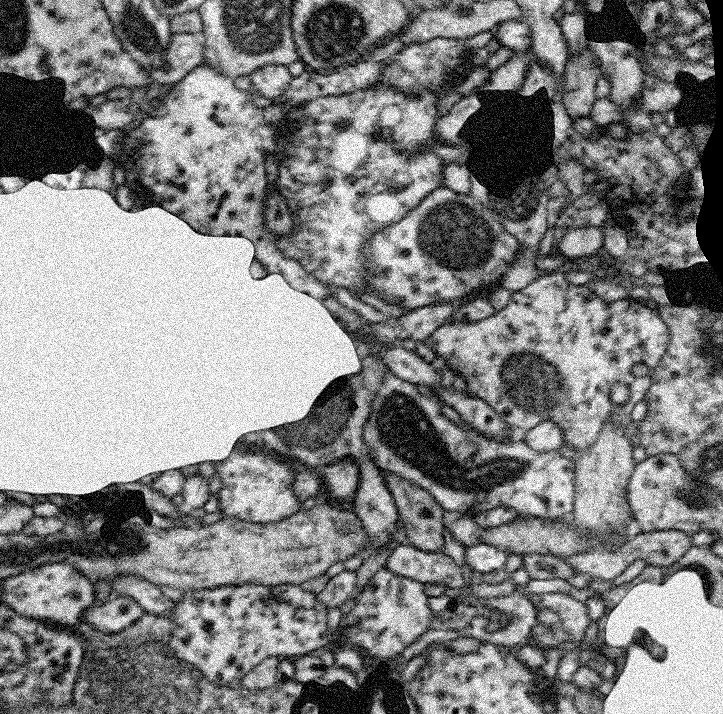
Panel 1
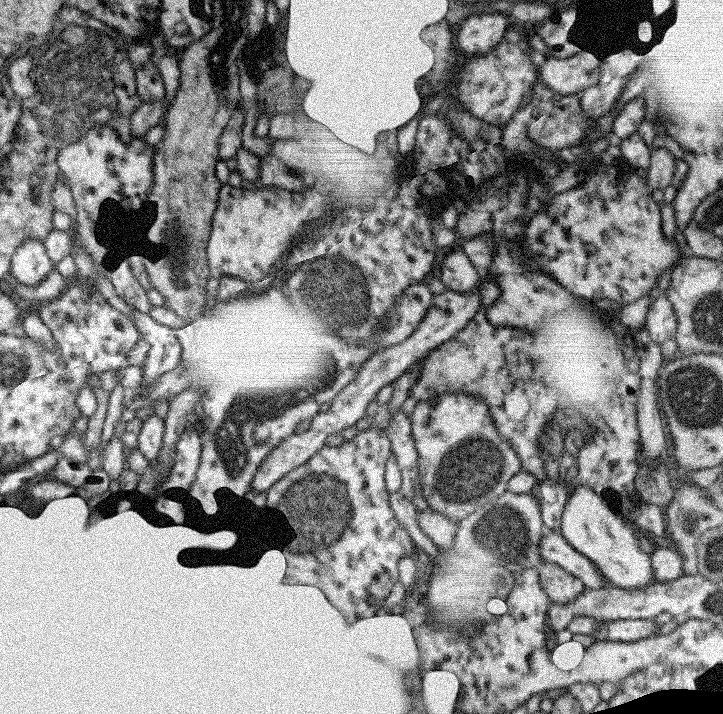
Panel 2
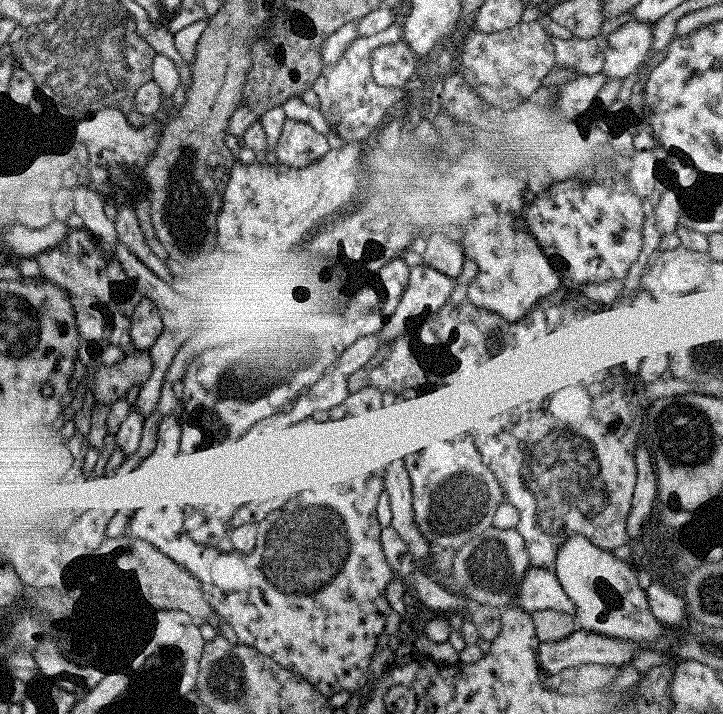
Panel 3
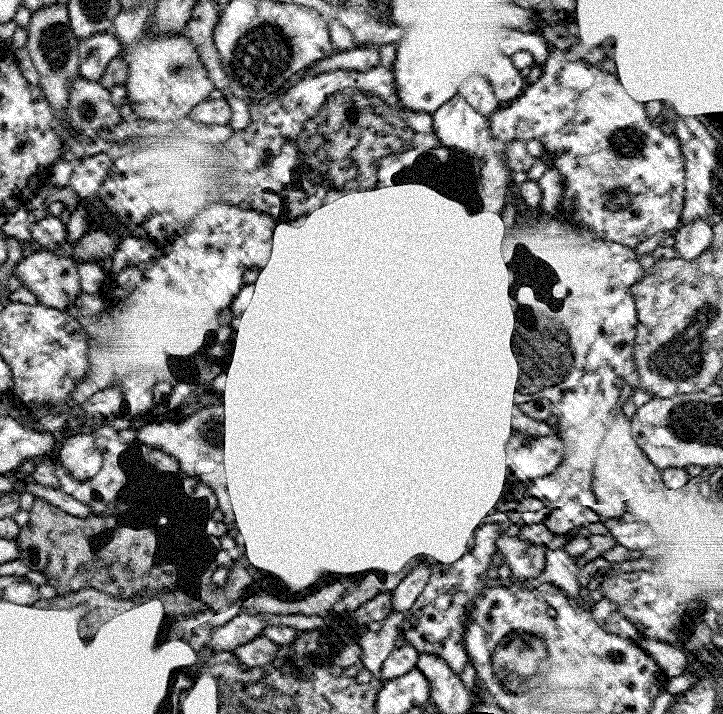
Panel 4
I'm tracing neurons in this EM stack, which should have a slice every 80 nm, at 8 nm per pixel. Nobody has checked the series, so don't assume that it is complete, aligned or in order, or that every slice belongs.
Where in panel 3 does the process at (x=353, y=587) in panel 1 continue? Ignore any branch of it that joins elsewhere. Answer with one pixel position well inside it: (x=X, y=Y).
(x=127, y=232)

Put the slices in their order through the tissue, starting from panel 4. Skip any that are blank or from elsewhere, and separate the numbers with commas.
4, 3, 2, 1

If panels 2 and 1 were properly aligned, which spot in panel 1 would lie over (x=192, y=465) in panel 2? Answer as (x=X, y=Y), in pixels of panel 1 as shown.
(x=511, y=510)

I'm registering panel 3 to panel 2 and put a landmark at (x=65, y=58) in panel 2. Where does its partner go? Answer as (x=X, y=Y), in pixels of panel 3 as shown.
(x=80, y=30)

